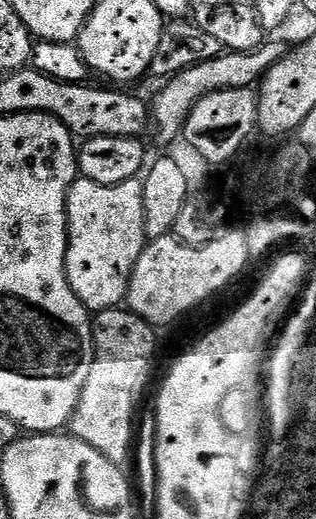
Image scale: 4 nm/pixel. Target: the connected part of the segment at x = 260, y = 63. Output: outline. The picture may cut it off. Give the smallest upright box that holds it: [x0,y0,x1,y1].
[152,42,288,140]

